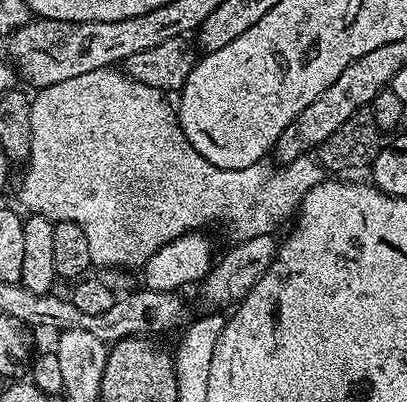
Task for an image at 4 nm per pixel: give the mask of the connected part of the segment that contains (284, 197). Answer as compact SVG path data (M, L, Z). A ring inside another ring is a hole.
M113 67L99 70L87 71L86 74L79 75L77 78L66 79L62 82L55 83L53 86L38 88L35 96L32 98L30 107L31 117L31 135L30 151L27 158L27 164L24 166L25 174L21 177L21 201L29 208L28 212L33 215L40 215L54 223L59 221L74 221L83 227L83 235L87 235L87 243L91 246L91 259L93 265L102 270L126 270L133 271L133 268L143 267L149 262L151 257L157 251L179 239L185 233L195 233L204 230L204 225L209 225L212 221L217 221L220 217L225 217L228 213L234 213L241 220L241 225L245 228L243 231L245 237L258 237L268 233L276 234L277 228L284 221L292 222L298 209L301 208L303 199L311 187L315 187L323 180L323 170L312 156L306 155L286 161L280 167L281 169L269 170L265 163L258 163L251 167L242 169L224 169L215 167L215 163L207 163L195 147L183 135L180 124L177 120L177 114L172 104L168 105L166 94L155 87L147 87L143 83L133 81L126 76L124 72L118 71Z

